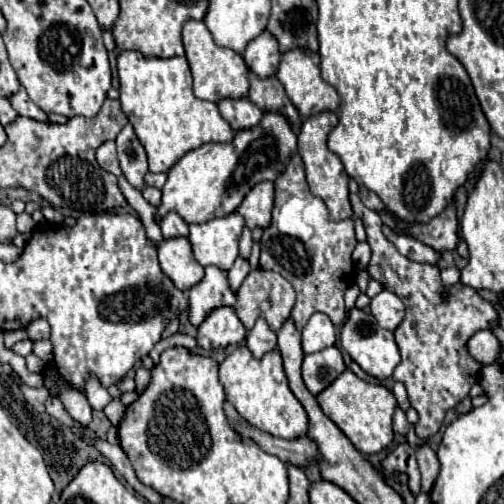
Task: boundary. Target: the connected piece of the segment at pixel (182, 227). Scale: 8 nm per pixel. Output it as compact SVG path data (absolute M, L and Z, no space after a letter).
M173 211L161 221L161 231L165 239L173 239L173 237L187 237L189 235L189 225L179 217L173 215Z

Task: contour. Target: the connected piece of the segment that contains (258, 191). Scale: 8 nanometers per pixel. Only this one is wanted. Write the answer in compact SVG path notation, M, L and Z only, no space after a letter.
M269 181L257 183L257 187L253 187L249 191L249 195L243 199L237 213L243 215L249 229L255 229L255 227L267 229L271 223L273 199L275 199L273 183L269 183Z

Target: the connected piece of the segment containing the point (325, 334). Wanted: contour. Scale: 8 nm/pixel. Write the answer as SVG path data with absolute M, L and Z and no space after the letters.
M315 313L301 331L301 345L305 355L331 347L335 339L337 339L337 331L325 313Z

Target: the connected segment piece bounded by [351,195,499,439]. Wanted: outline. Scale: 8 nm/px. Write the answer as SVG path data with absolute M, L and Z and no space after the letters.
M351 195L351 205L357 217L361 217L367 243L371 245L371 261L367 265L369 275L379 281L385 289L393 291L405 305L405 319L395 331L395 341L401 351L401 363L393 371L393 381L401 381L409 393L411 407L419 413L415 433L421 439L435 435L443 423L447 409L461 403L471 385L477 381L481 363L475 361L467 351L467 341L483 329L495 329L499 313L485 301L477 289L455 283L445 287L441 283L439 267L431 263L415 263L405 259L389 239L385 239L379 213L367 209L359 195Z

